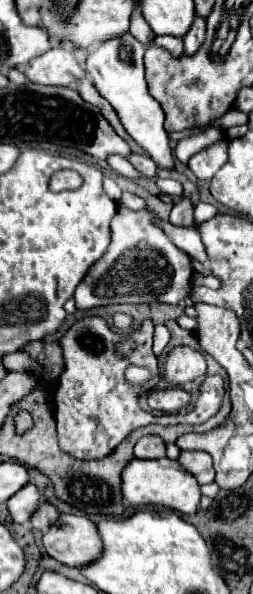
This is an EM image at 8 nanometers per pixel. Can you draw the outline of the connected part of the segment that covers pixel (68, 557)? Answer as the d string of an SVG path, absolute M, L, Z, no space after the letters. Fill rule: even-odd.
M61 515L59 523L43 533L43 545L53 559L69 567L87 565L101 553L101 539L95 523L79 515Z

